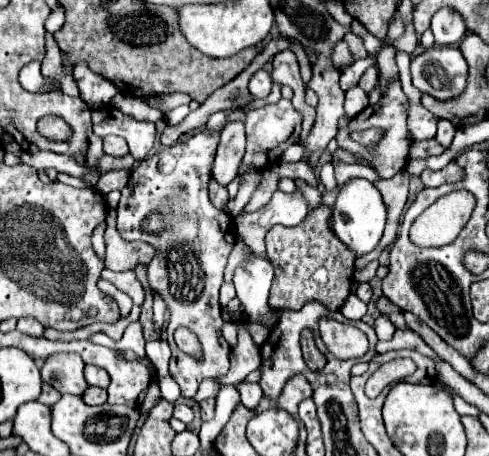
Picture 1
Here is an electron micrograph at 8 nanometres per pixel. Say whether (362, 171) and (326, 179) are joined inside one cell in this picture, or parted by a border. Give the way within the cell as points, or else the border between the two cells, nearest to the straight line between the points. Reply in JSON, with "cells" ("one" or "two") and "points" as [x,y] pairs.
{"cells":"two","points":[[331,163],[334,167],[337,186]]}

